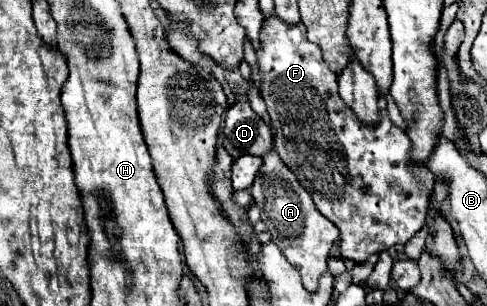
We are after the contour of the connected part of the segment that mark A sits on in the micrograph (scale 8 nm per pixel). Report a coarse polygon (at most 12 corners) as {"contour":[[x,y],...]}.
{"contour":[[274,148],[250,192],[272,242],[316,290],[338,228]]}

